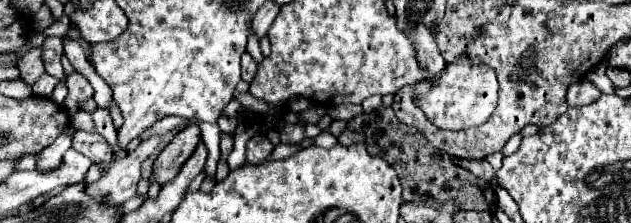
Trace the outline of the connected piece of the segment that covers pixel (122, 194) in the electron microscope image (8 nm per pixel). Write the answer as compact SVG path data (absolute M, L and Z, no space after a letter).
M162 135L144 139L134 151L130 151L122 161L114 161L106 167L102 177L86 187L86 193L94 199L102 199L106 205L122 205L126 199L134 197L136 185L140 181L140 165L146 161L162 143Z

